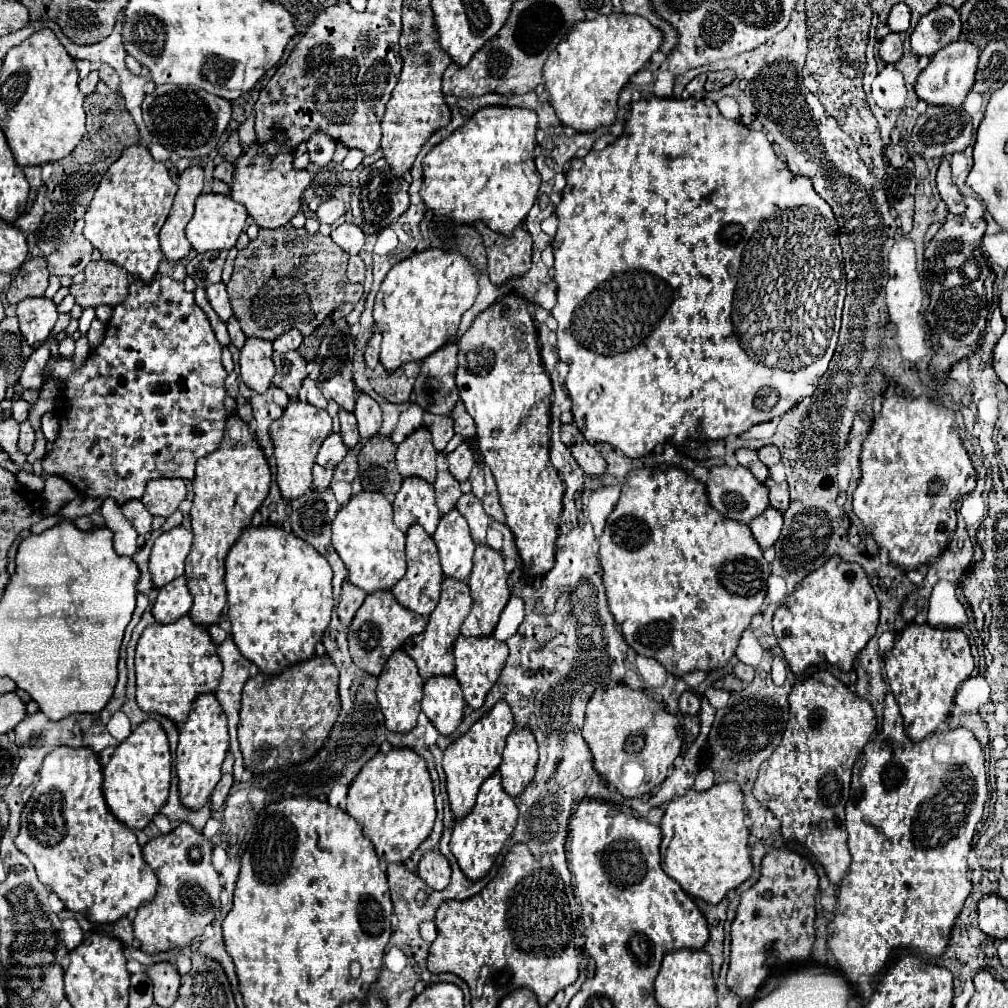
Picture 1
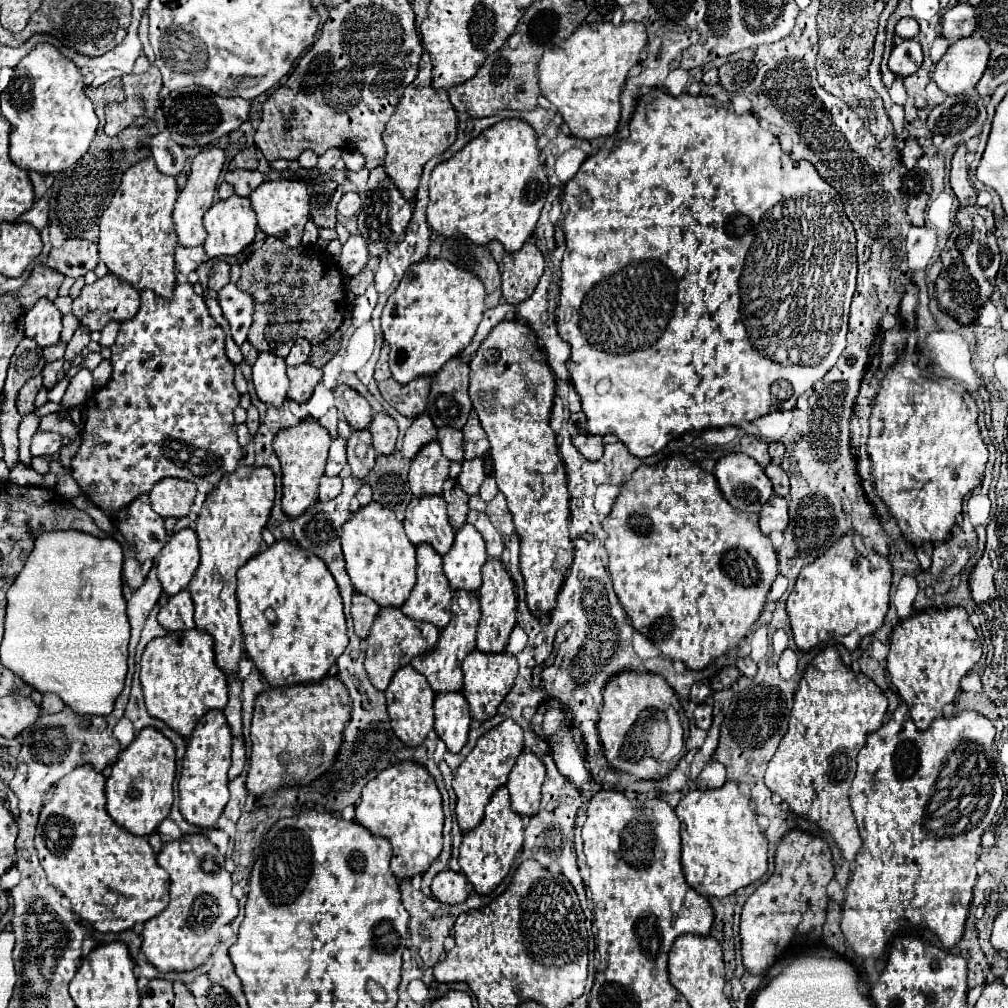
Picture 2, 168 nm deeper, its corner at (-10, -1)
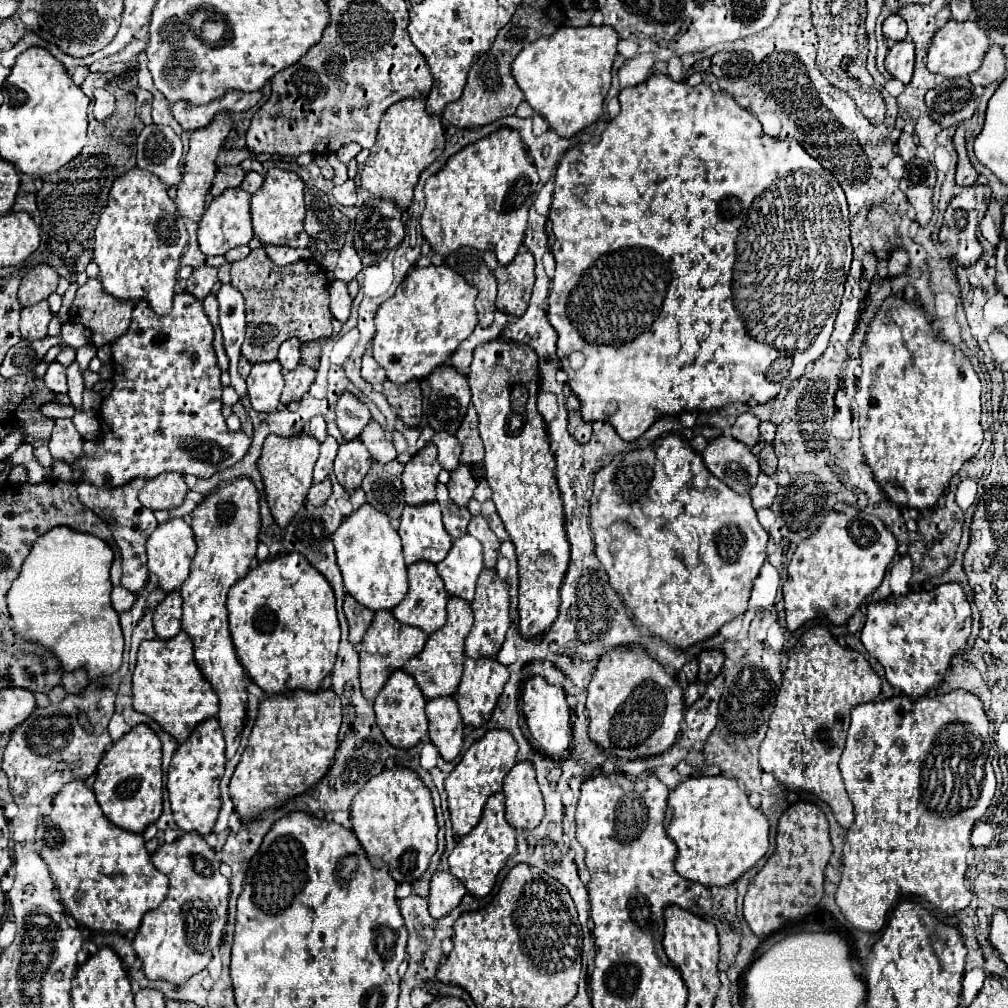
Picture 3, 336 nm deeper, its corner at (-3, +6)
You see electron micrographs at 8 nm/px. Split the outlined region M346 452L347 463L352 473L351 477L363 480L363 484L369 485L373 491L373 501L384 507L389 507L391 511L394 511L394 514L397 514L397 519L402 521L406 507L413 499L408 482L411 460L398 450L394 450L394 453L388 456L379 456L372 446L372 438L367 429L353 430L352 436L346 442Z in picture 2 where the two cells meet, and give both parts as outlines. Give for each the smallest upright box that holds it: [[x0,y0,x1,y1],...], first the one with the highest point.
[[346,429,379,480],[363,450,413,521]]

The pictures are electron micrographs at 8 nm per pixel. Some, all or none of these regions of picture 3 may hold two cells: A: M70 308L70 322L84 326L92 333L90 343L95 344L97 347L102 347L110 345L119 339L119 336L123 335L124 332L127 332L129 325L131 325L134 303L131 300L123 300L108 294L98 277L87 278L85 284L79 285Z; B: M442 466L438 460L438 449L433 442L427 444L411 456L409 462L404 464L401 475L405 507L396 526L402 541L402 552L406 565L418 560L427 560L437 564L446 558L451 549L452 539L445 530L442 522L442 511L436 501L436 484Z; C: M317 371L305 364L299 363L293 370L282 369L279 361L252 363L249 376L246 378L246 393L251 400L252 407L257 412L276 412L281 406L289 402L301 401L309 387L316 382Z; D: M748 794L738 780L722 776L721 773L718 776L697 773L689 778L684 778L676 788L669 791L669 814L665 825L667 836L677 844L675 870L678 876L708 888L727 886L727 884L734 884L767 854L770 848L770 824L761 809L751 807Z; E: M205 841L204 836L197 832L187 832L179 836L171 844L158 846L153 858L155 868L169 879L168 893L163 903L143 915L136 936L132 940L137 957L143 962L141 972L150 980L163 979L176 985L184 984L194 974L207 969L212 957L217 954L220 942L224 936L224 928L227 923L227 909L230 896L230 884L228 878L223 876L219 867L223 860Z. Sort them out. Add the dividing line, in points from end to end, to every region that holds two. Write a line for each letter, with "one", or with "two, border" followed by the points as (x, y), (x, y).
A: one
B: two, border (435, 501), (431, 500), (419, 505), (406, 504)
C: two, border (282, 369), (283, 386), (279, 397), (281, 405)
D: one
E: one

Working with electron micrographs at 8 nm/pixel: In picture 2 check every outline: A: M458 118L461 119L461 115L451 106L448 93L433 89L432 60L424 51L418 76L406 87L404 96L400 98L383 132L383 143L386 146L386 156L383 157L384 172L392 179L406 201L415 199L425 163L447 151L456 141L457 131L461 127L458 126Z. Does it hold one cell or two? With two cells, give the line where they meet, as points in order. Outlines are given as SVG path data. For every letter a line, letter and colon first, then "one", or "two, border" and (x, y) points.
A: one

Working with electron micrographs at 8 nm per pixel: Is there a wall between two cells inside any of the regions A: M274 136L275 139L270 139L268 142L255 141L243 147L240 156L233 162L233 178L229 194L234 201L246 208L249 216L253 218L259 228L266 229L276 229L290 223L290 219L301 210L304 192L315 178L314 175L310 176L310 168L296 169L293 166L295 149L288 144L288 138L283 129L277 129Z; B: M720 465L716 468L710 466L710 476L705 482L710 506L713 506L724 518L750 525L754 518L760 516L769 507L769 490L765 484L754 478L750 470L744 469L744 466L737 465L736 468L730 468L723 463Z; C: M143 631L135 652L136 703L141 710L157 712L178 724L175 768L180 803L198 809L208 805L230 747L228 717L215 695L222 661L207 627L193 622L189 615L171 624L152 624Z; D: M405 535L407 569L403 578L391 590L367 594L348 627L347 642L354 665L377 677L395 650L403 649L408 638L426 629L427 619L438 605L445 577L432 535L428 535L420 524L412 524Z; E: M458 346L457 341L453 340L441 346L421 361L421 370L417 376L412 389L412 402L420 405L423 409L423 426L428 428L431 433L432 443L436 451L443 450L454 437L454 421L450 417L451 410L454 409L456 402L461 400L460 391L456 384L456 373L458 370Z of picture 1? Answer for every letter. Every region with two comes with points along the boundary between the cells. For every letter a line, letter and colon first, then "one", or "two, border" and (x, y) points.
A: one
B: one
C: two, border (214, 693), (201, 693), (191, 704), (187, 717), (178, 724)
D: two, border (391, 590), (393, 596), (402, 605), (420, 613), (426, 619)
E: two, border (424, 410), (436, 414), (449, 415)

